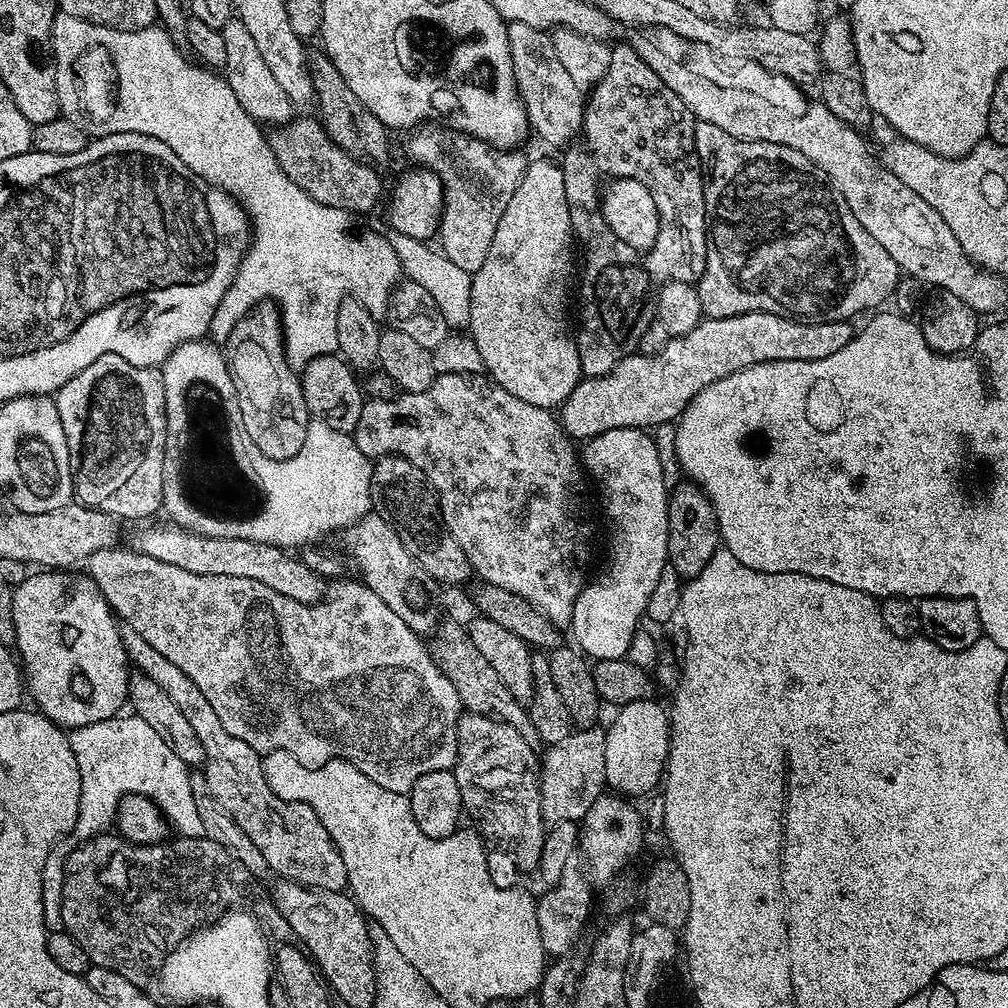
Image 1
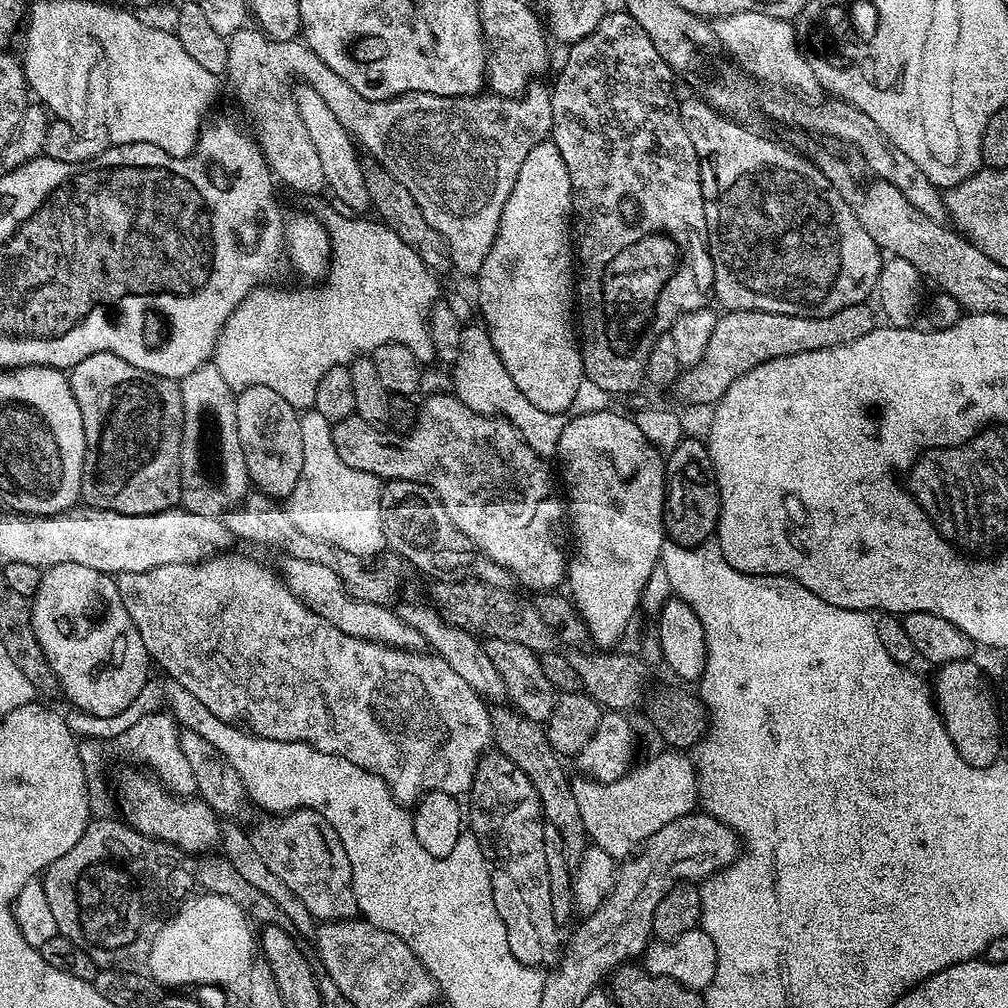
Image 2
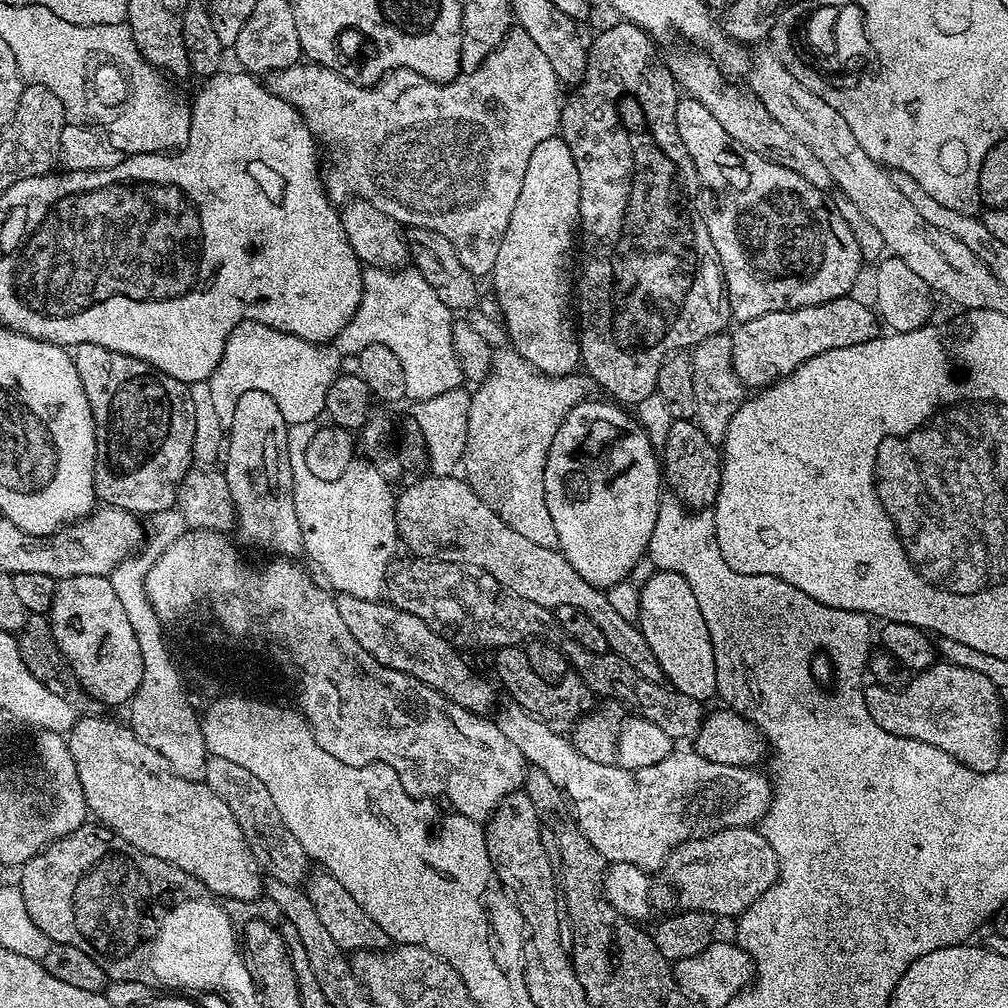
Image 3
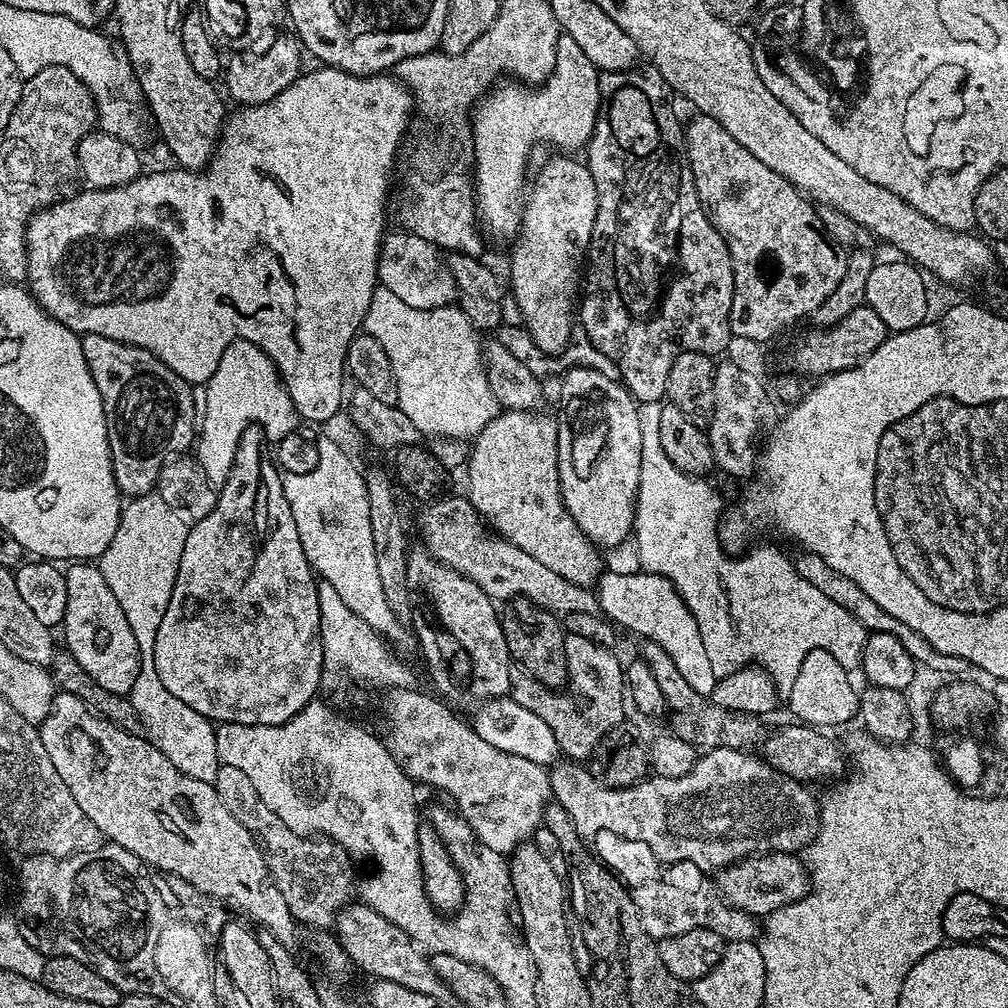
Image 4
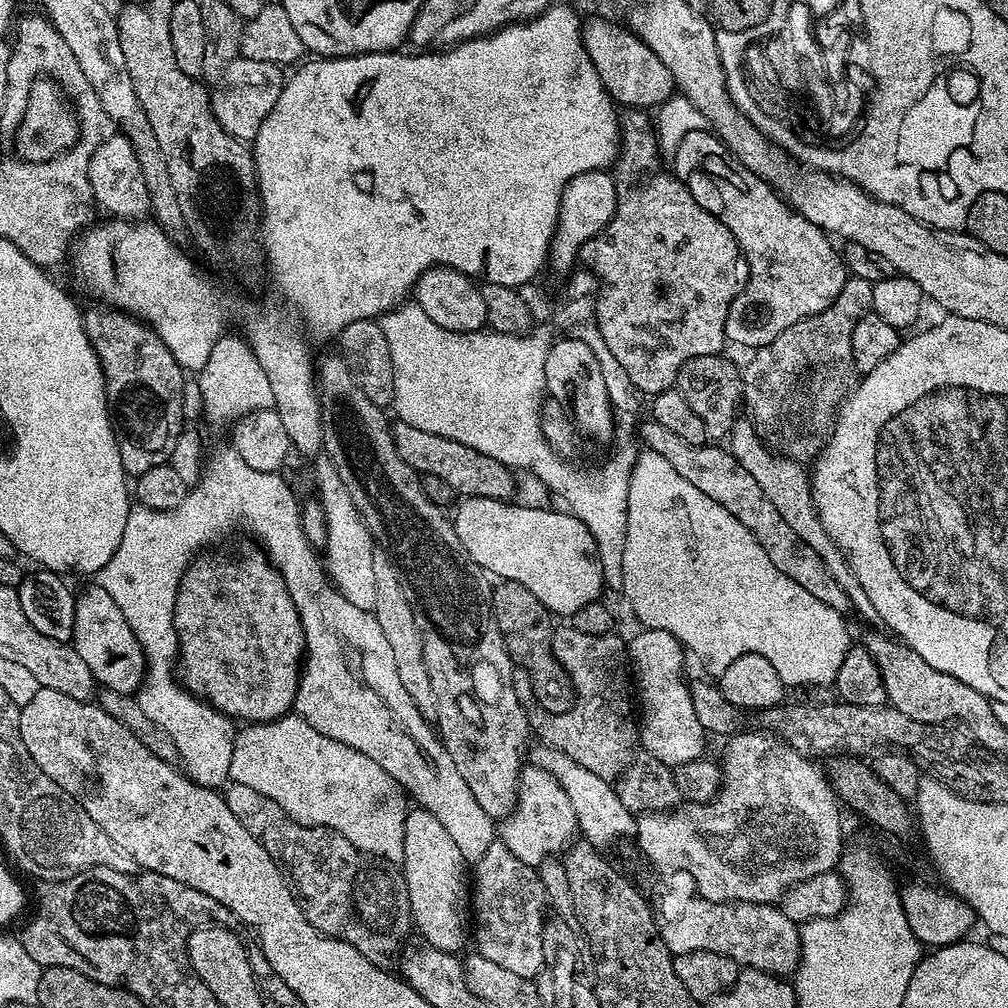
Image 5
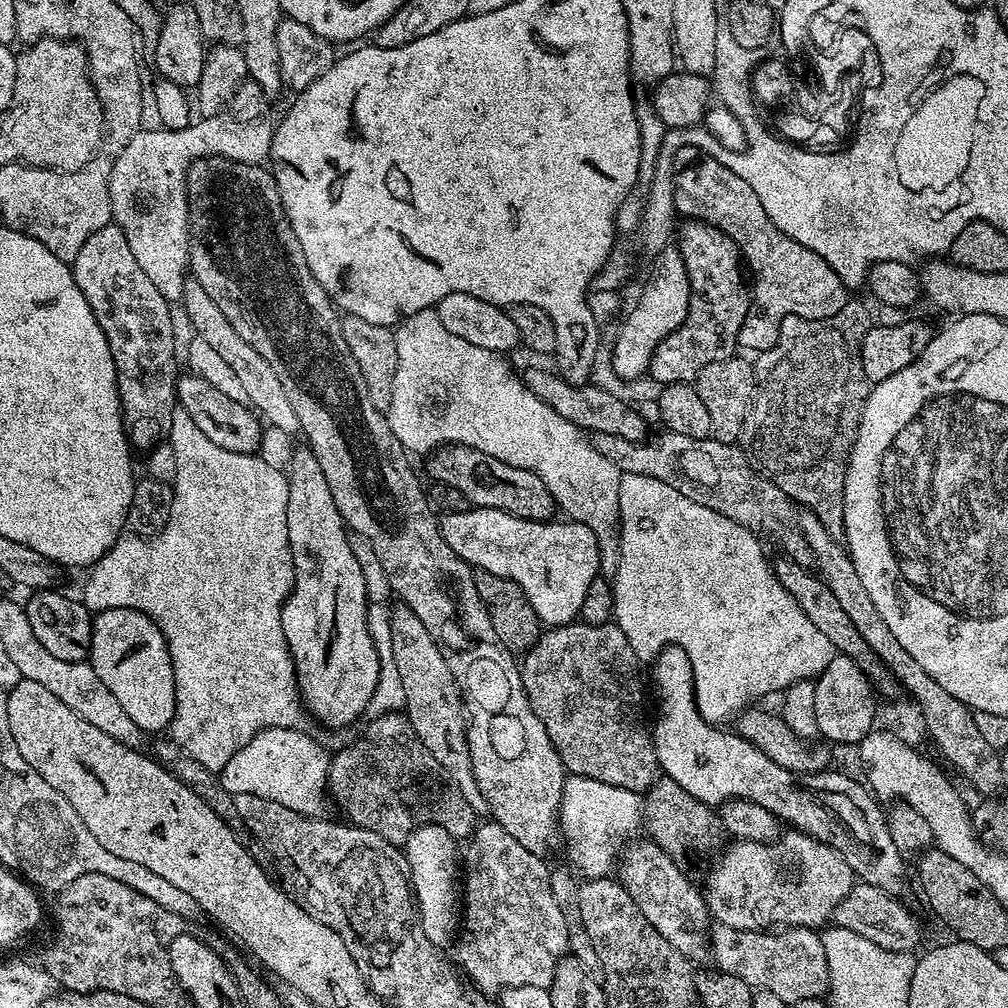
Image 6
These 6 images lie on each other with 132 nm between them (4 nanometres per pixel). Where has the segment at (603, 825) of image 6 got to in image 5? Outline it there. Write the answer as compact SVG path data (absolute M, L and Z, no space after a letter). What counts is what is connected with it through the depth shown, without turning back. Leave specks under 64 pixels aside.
M525 767L520 773L516 809L504 817L498 836L511 854L533 866L563 853L578 836L574 806L566 796L566 790L546 770Z

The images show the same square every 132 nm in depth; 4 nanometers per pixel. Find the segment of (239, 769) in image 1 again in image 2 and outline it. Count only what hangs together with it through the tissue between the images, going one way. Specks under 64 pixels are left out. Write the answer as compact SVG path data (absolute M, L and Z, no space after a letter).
M294 808L283 814L261 817L250 828L250 837L266 866L282 878L317 921L353 919L358 909L352 889L350 858L346 858L346 850L330 822L312 808Z

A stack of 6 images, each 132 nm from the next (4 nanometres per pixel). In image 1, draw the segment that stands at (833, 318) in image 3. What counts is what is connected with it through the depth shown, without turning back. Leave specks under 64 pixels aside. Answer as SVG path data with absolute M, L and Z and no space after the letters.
M743 312L730 318L701 319L700 324L694 326L694 330L669 338L666 346L658 354L653 356L633 354L618 362L616 367L604 376L589 376L581 379L558 409L560 427L573 441L587 442L598 434L606 434L606 430L619 428L652 430L661 424L673 423L680 419L688 403L699 392L706 390L706 386L718 382L718 378L726 378L726 374L734 374L738 370L762 362L827 358L829 354L842 350L842 346L846 346L846 342L852 340L854 335L852 326L847 320L810 324L769 312Z

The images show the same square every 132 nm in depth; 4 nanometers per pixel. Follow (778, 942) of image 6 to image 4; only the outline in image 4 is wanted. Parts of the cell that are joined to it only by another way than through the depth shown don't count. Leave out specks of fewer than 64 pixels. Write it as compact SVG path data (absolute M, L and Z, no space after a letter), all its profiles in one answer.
M624 848L612 852L610 864L624 881L632 895L634 906L640 912L646 934L658 941L674 934L686 934L688 930L714 930L726 942L755 941L758 936L758 920L749 912L738 910L720 894L719 887L694 862L653 862L647 855L628 856Z

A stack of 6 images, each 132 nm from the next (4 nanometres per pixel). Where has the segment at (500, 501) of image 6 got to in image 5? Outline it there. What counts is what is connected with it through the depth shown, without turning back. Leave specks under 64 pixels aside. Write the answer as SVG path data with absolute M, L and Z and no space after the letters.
M402 419L392 424L392 436L396 440L398 454L402 454L402 462L420 473L421 477L433 475L442 478L446 486L461 497L477 496L506 501L513 499L517 477L513 469L498 462L498 458L490 458L490 454L478 454L478 450L470 450L462 446L462 442L454 442L450 438L426 434L426 430L418 430L418 426L410 426Z

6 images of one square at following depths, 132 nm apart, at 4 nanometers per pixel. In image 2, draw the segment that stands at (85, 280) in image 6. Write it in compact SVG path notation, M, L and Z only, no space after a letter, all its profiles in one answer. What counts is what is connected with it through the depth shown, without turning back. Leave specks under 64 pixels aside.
M89 352L86 358L73 363L68 381L74 394L74 402L78 402L78 410L82 410L82 430L86 434L86 454L80 483L83 503L89 508L101 508L118 514L154 514L177 507L180 504L180 447L184 429L184 407L179 383L173 377L159 376L149 369L130 366L130 362L120 357L118 352Z

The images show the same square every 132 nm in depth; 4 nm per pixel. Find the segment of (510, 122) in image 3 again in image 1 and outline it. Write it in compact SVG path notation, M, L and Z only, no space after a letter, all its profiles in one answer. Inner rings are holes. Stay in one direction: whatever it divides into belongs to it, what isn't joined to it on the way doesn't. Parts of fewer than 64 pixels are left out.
M233 18L226 22L220 33L226 42L226 66L223 71L226 73L228 85L234 90L246 114L264 126L283 126L289 123L294 116L293 105L288 103L286 90L278 86L274 74L270 74L270 69L266 67L266 62L262 62L262 54L258 54L254 38L250 38L250 30L246 30L240 20ZM420 126L411 133L412 136L408 140L408 156L417 165L431 168L433 172L439 176L440 180L444 183L444 212L440 216L440 230L438 233L438 241L440 240L439 247L442 249L446 258L450 258L450 262L454 262L454 266L461 267L462 270L474 273L478 270L478 266L482 266L482 262L486 262L486 250L490 250L490 242L494 242L494 230L498 230L498 222L502 218L502 214L506 210L506 206L510 202L510 198L514 194L514 190L518 186L518 182L524 176L524 169L526 167L526 159L520 153L520 150L505 150L502 148L493 148L489 146L485 140L476 140L472 136L467 136L465 132L449 131L447 127L444 128L424 128L428 126Z

